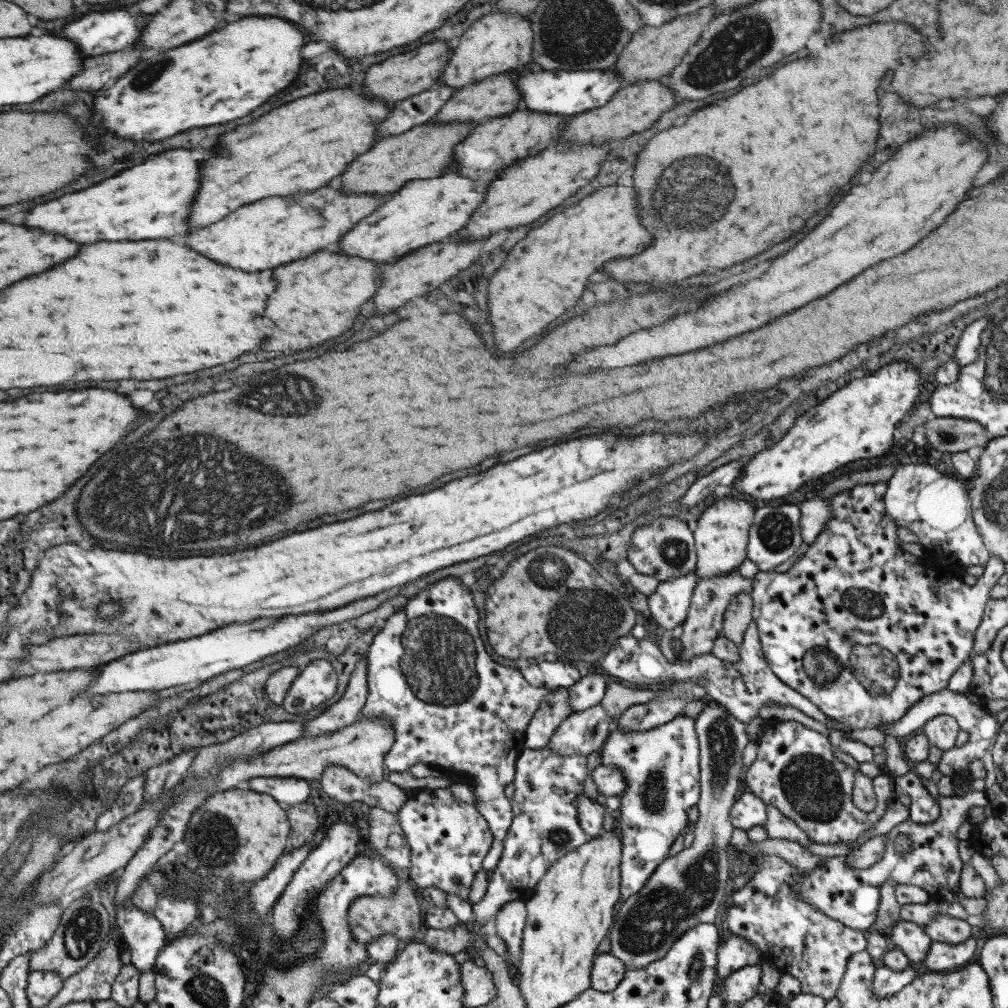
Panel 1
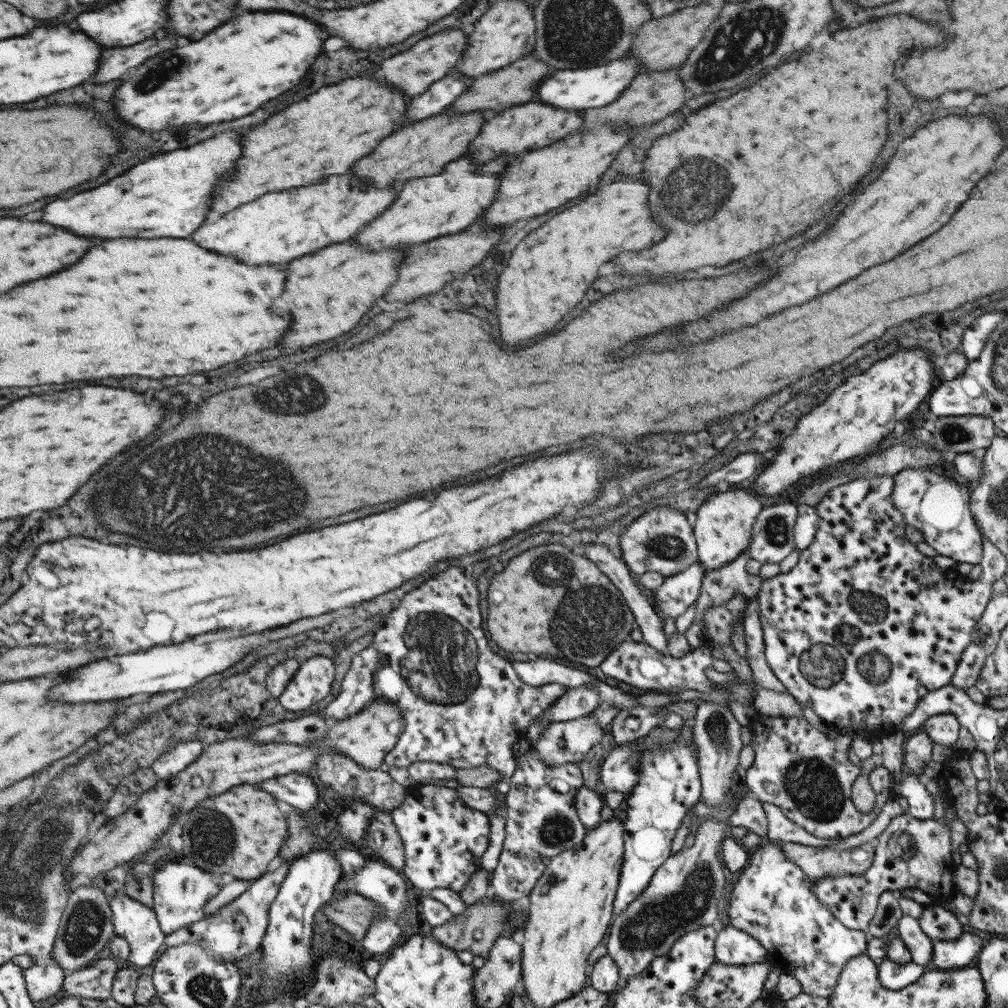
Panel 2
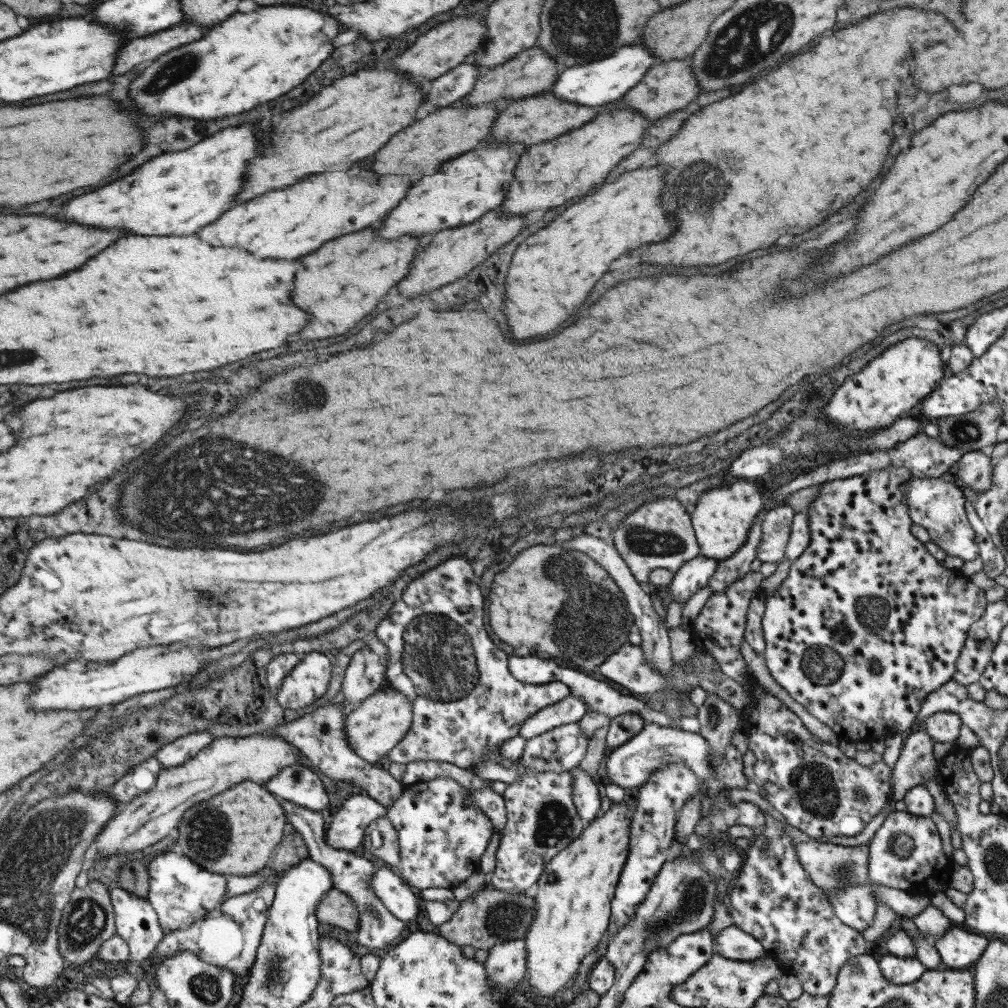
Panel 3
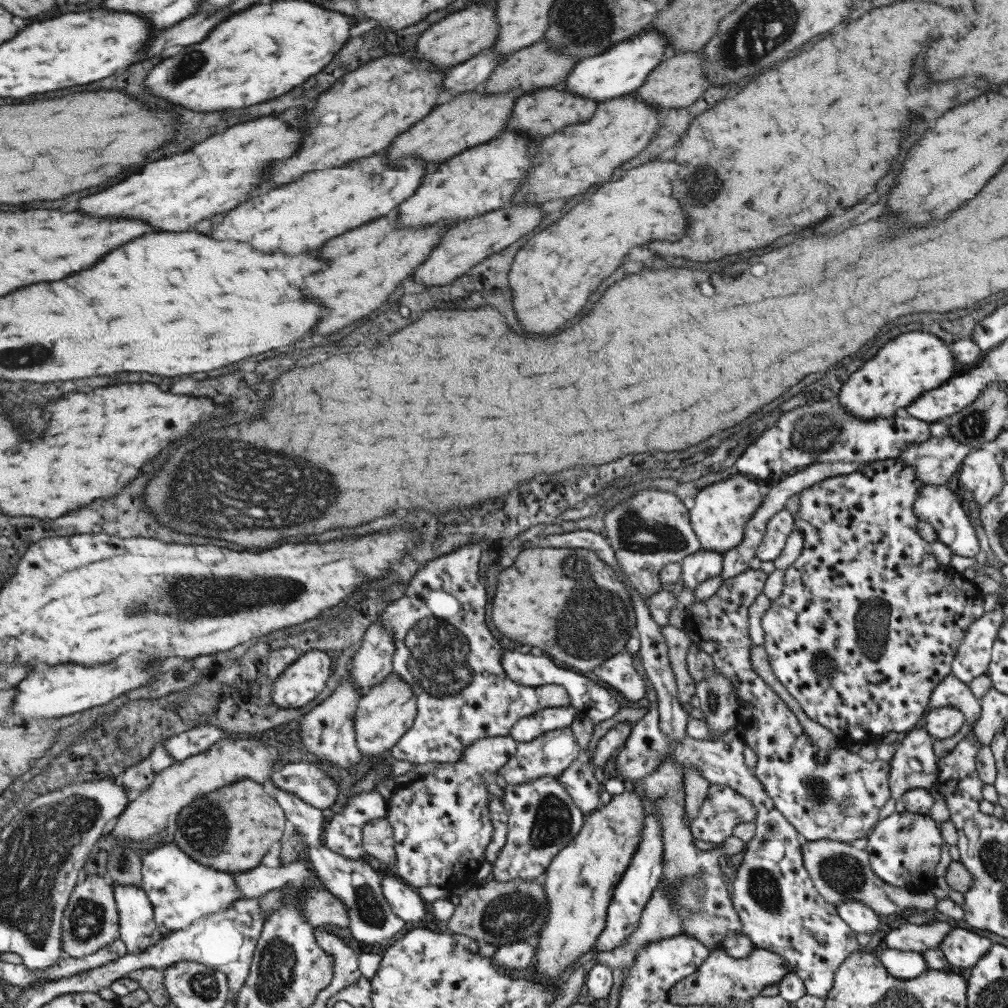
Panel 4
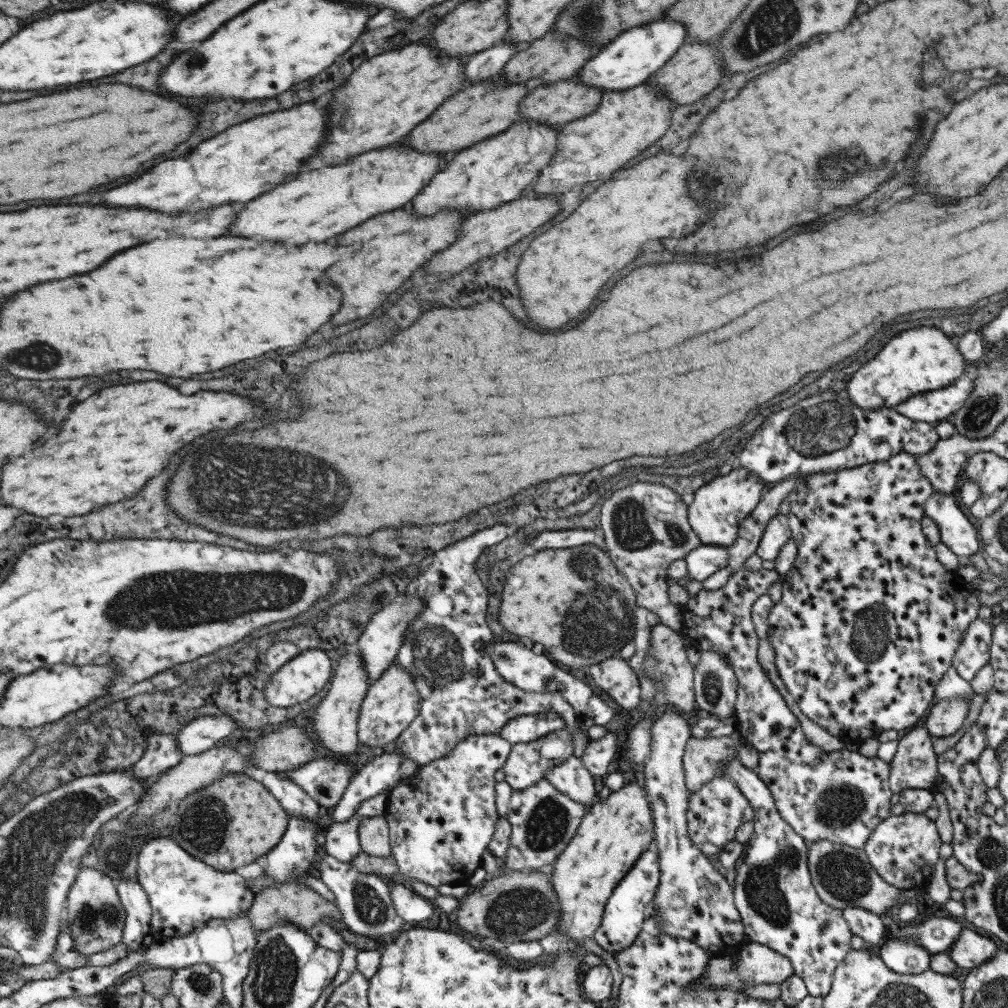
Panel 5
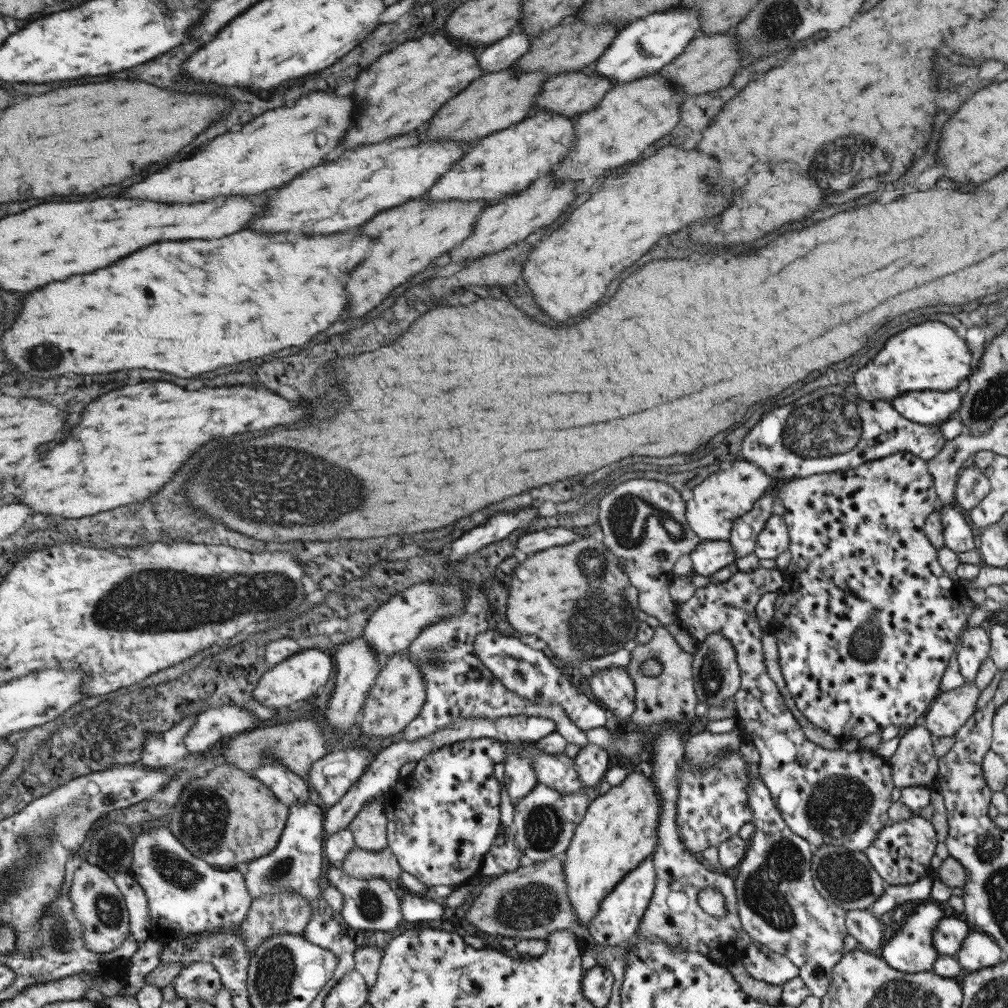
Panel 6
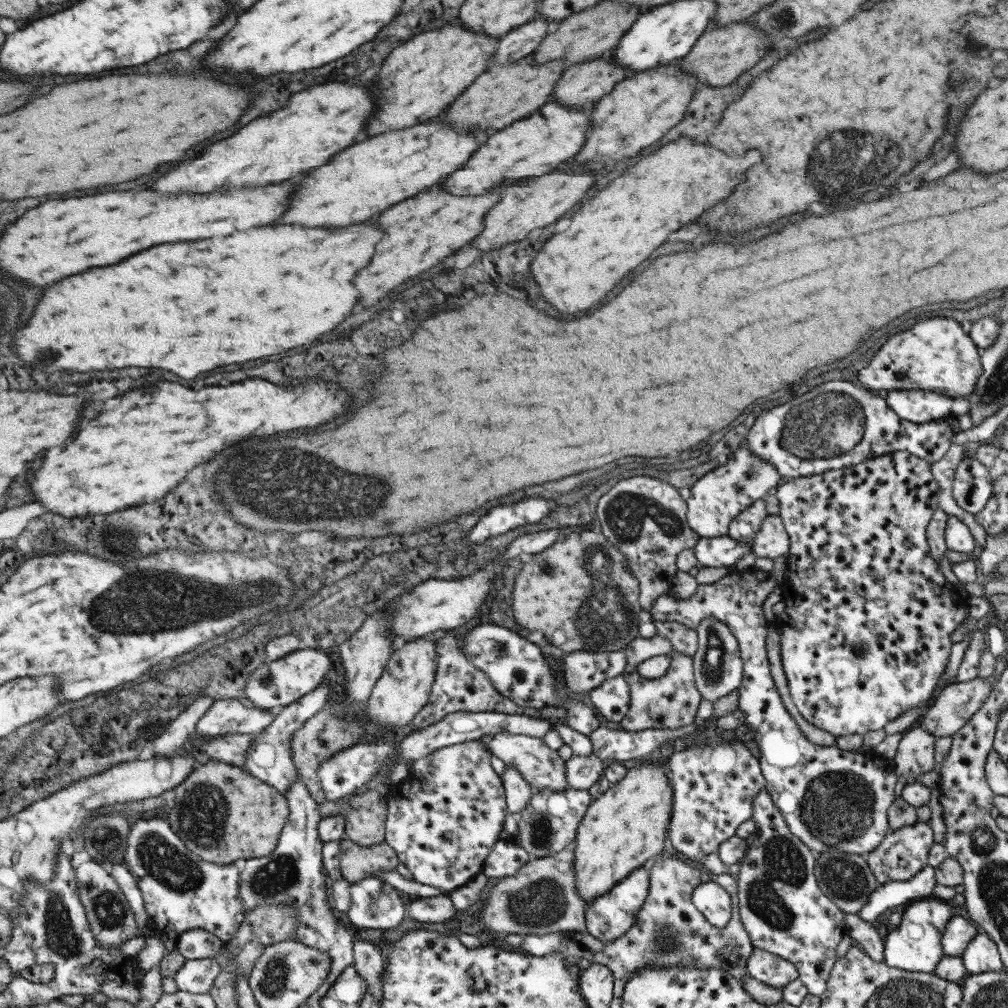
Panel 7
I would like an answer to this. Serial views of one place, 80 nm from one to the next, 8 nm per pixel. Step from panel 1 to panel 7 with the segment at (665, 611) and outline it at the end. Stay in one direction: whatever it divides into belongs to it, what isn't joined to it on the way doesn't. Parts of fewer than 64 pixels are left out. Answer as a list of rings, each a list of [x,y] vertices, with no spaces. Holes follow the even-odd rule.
[[[726,535],[715,538],[698,538],[693,554],[698,567],[731,567],[751,550],[750,544],[739,544]]]

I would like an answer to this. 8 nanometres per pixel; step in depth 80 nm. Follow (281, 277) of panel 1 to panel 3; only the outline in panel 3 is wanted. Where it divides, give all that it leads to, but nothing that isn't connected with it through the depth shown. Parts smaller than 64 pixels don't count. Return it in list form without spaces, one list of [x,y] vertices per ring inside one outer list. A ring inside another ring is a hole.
[[[365,228],[325,242],[319,250],[305,256],[305,270],[301,270],[299,278],[295,278],[295,294],[291,296],[295,306],[309,310],[311,314],[307,326],[299,332],[299,338],[319,340],[353,328],[375,308],[377,300],[381,300],[381,296],[385,296],[387,290],[407,274],[413,252],[423,246],[419,242],[419,238],[383,240],[375,234],[375,228]]]

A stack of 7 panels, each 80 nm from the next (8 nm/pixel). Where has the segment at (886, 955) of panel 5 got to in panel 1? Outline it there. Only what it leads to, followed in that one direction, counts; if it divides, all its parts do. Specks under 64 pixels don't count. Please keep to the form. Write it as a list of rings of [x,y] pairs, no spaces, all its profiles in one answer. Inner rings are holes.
[[[885,965],[874,970],[872,989],[874,995],[890,1001],[897,998],[900,990],[916,977],[915,970],[907,966],[902,971],[888,969]]]

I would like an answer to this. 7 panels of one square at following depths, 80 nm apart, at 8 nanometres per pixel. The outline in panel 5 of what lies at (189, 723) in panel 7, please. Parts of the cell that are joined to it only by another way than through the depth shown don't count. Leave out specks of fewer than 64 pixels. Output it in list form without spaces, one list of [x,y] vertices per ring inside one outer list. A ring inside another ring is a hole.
[[[157,733],[146,739],[143,756],[129,769],[142,783],[158,778],[184,757],[178,745],[178,733]]]

